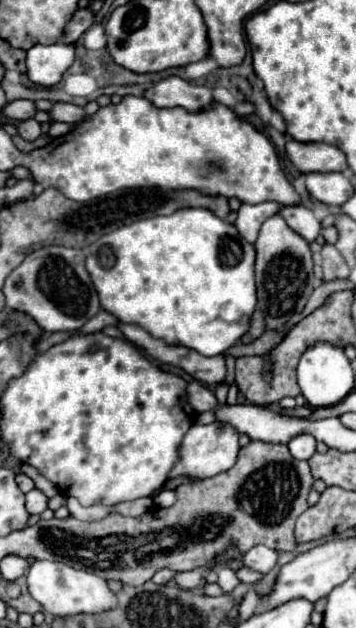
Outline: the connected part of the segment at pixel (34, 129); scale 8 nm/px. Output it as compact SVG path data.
M25 119L17 125L19 129L19 135L25 139L25 141L35 141L39 135L41 135L41 125L35 121L35 119Z

